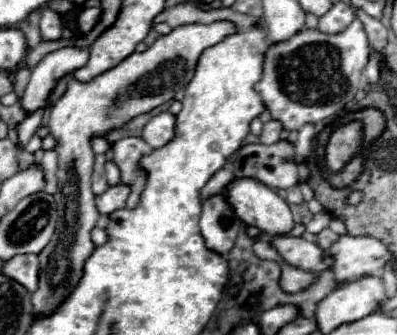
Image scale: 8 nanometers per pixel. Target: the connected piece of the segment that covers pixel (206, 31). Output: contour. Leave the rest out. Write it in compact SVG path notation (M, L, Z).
M214 21L210 25L180 25L174 27L168 35L162 35L148 47L144 53L132 53L128 59L98 75L96 79L82 83L74 77L68 79L66 91L52 103L48 129L56 139L58 153L58 227L52 237L52 243L44 247L40 257L40 287L32 293L32 305L36 315L52 311L72 287L80 281L80 267L84 259L92 255L94 245L90 241L90 231L96 227L100 213L96 211L96 195L90 189L90 175L94 167L92 137L106 137L114 129L122 129L134 117L148 113L160 107L166 101L172 101L178 89L184 89L194 77L198 59L202 51L214 47L224 37L238 33L236 23L232 21Z

